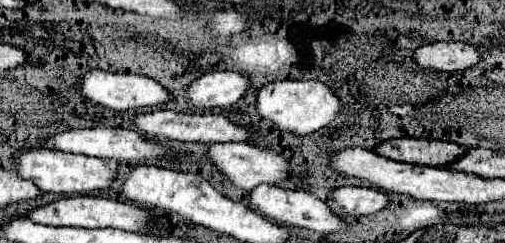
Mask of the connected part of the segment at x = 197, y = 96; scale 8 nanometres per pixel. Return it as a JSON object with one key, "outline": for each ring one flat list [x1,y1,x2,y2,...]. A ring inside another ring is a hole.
{"outline":[[221,70,197,78,187,88,187,94,191,102,199,108,221,108,221,106,231,106,239,98,243,98,247,88,249,88,249,78,245,74]]}

